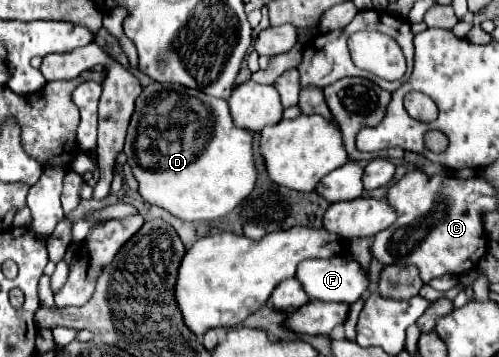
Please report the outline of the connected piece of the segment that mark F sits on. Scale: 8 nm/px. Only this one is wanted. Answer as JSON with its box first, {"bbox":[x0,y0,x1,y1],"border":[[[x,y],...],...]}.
{"bbox":[297,257,369,303],"border":[[[333,257],[333,259],[313,259],[303,261],[297,269],[297,279],[303,283],[307,295],[315,301],[337,301],[337,303],[355,303],[369,287],[369,273],[353,259]]]}

